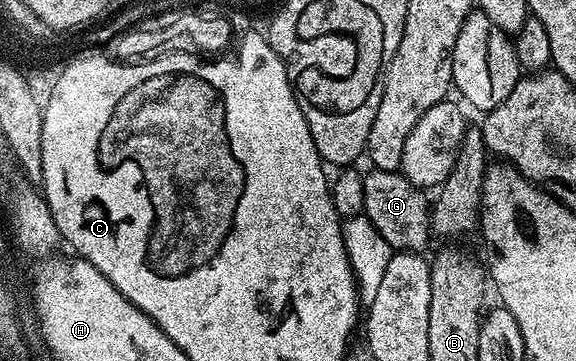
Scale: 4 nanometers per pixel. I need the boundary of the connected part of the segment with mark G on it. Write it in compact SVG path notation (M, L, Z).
M372 169L364 177L365 204L363 214L372 222L377 232L395 252L426 251L427 241L432 241L431 206L420 187L414 186L402 173Z

